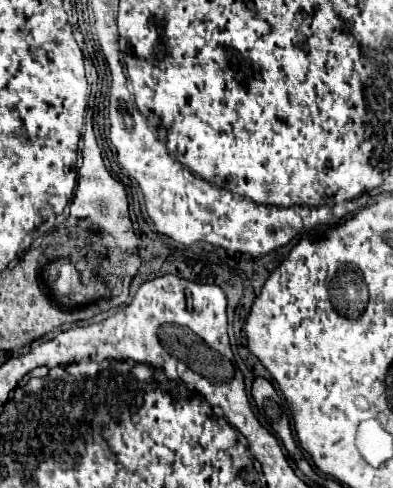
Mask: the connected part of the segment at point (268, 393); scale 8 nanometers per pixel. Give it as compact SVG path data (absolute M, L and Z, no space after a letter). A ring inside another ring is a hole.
M254 378L252 382L252 398L258 407L259 412L263 415L263 404L266 398L272 398L276 402L280 402L280 396L278 392L274 390L274 386L266 380L266 378Z

